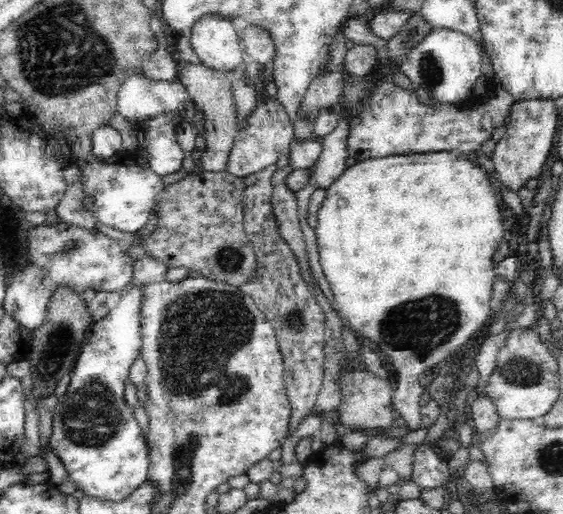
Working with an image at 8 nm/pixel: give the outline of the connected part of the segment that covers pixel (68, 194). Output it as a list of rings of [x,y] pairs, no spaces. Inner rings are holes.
[[[80,175],[78,182],[67,185],[62,200],[56,207],[56,215],[60,220],[67,220],[70,224],[80,225],[80,228],[96,229],[94,211],[89,211],[83,207],[85,199]]]

